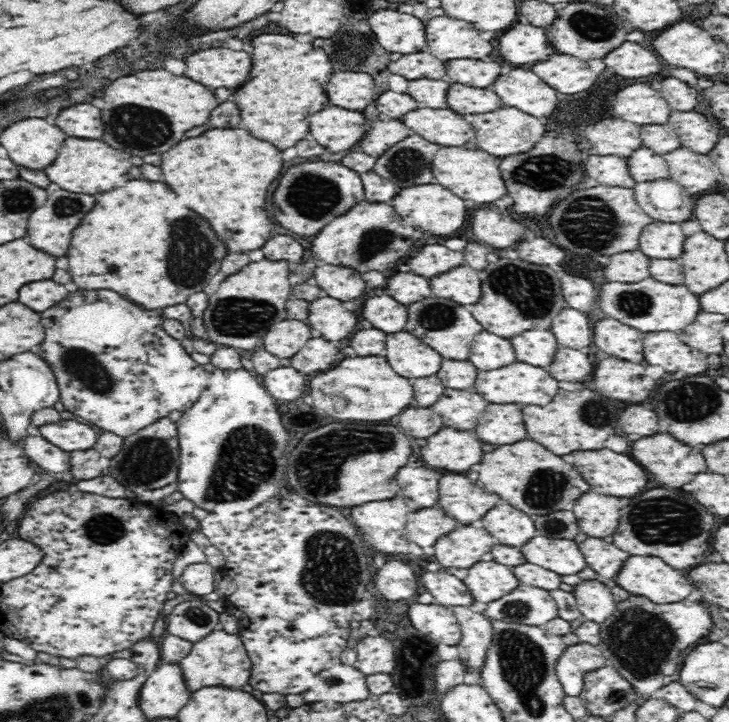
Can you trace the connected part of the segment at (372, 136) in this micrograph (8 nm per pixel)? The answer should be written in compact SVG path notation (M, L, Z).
M380 117L376 122L372 122L370 130L364 135L362 142L360 142L360 148L358 148L360 152L366 152L374 159L380 158L394 144L415 133L398 120L386 119L390 122L380 122L380 120L384 120L384 118Z

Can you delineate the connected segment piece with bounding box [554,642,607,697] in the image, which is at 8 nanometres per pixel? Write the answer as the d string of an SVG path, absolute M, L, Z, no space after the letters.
M580 642L568 645L557 659L555 674L567 696L579 696L583 692L583 676L606 666L607 661L597 645Z

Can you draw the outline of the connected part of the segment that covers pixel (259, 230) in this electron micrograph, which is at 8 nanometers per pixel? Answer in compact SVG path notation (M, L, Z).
M212 128L202 136L188 138L162 156L164 182L182 196L182 206L206 216L228 252L258 250L268 242L272 222L264 206L268 186L282 172L280 150L252 138L246 130Z

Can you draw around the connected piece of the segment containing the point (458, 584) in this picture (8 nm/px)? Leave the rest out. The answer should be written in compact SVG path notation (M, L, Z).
M424 572L420 576L422 584L433 597L433 602L440 606L457 609L468 607L474 602L468 587L456 576L442 572Z

